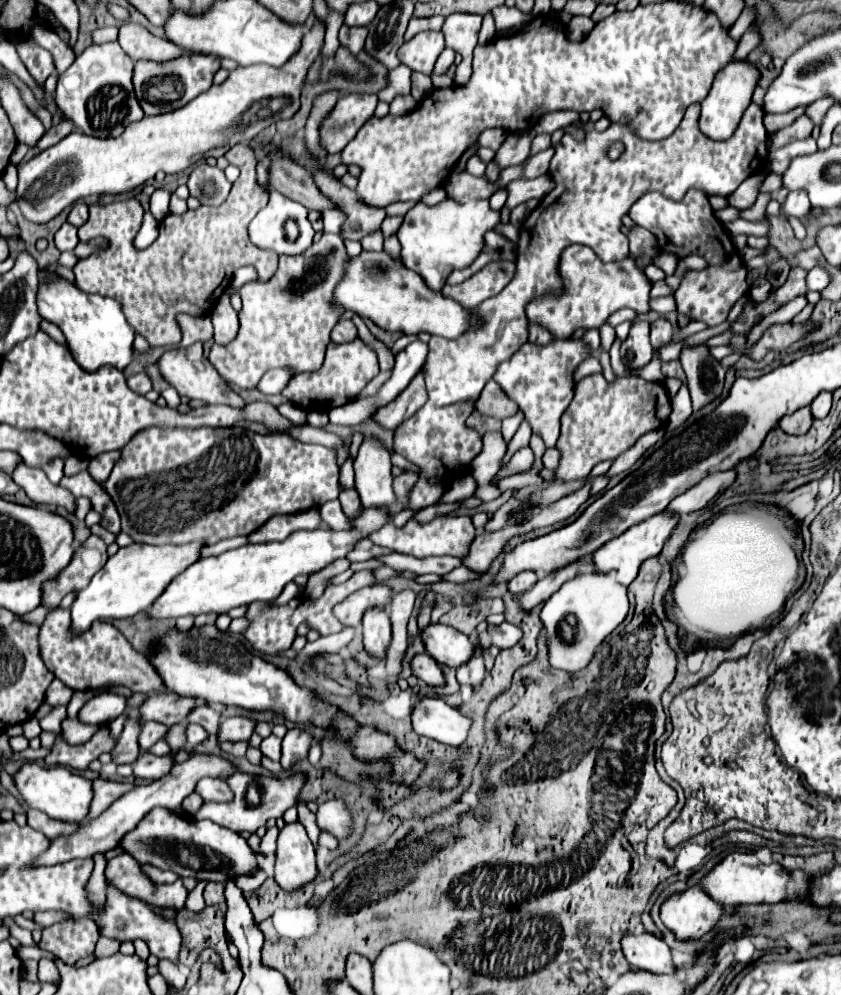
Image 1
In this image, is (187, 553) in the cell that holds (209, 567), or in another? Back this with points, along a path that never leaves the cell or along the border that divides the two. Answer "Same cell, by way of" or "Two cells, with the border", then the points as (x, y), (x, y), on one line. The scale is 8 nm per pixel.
Two cells, with the border (145, 613), (162, 595), (166, 586), (199, 559)

